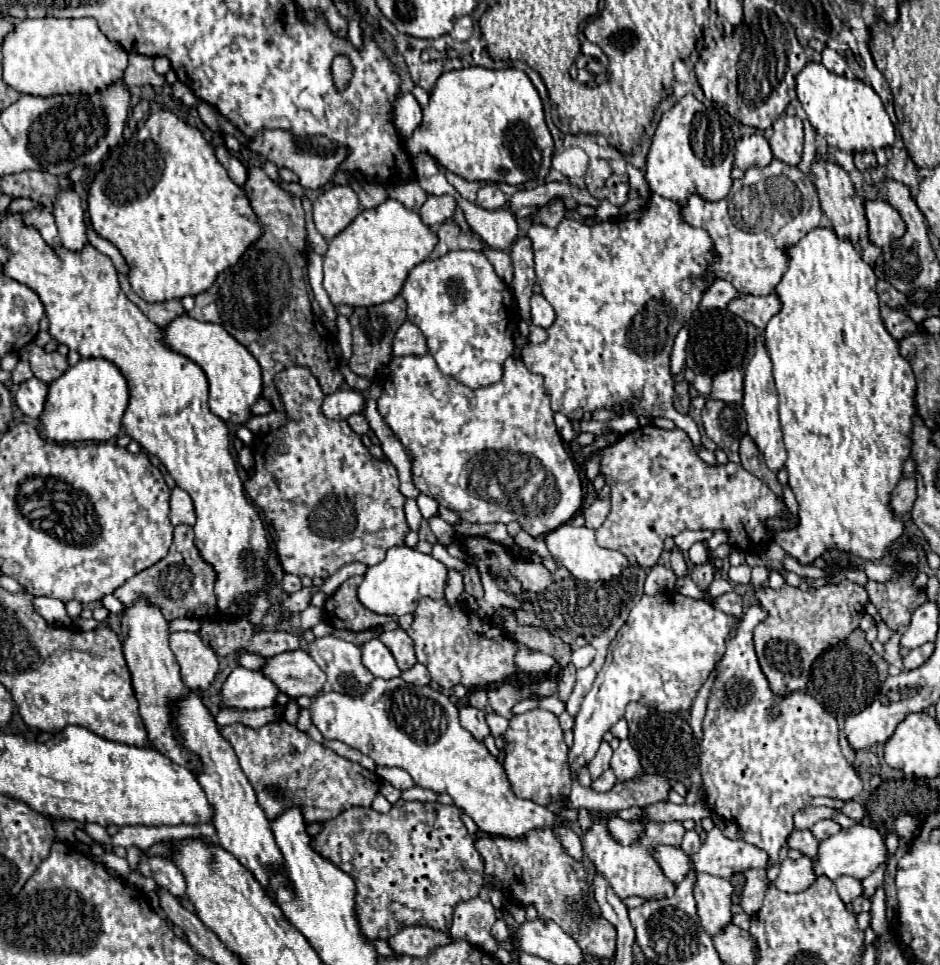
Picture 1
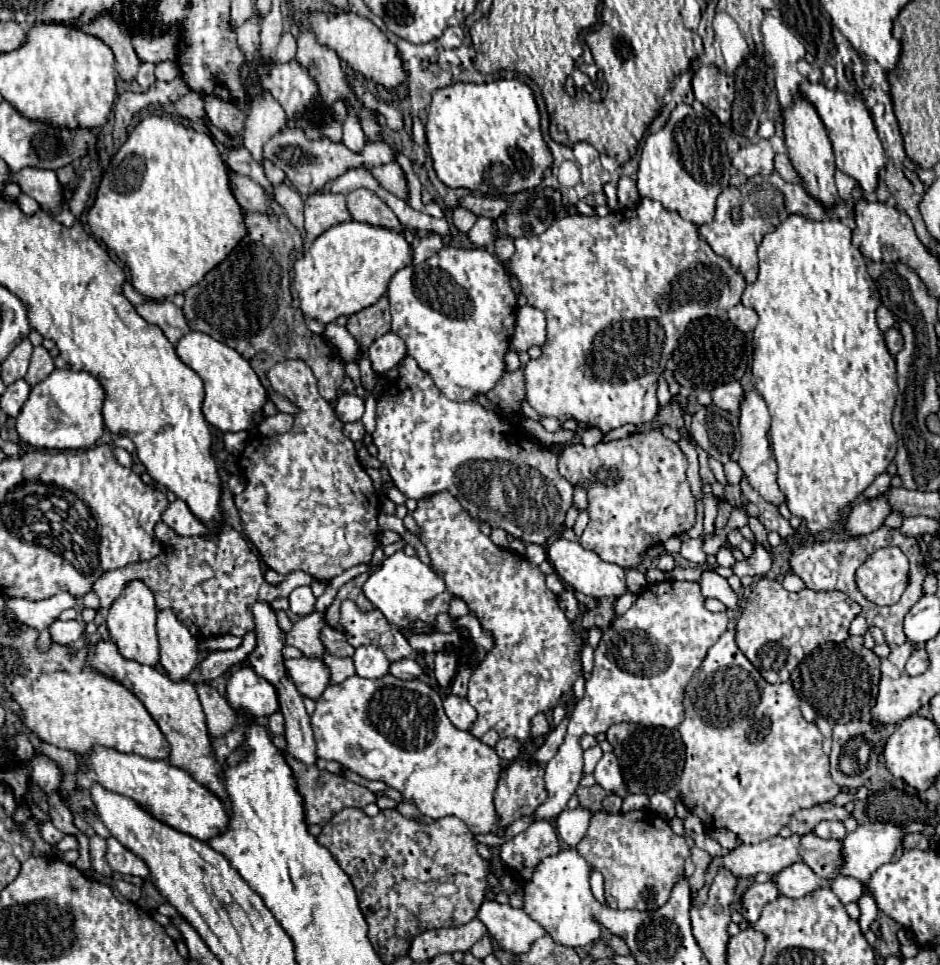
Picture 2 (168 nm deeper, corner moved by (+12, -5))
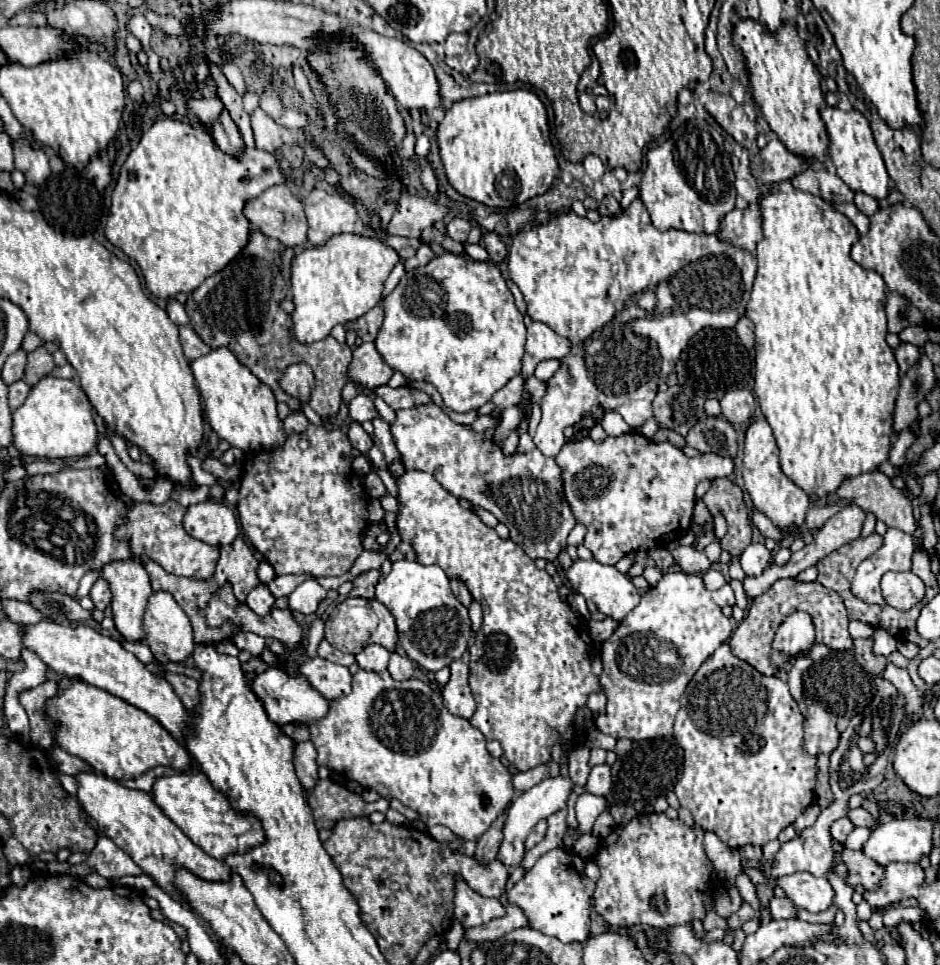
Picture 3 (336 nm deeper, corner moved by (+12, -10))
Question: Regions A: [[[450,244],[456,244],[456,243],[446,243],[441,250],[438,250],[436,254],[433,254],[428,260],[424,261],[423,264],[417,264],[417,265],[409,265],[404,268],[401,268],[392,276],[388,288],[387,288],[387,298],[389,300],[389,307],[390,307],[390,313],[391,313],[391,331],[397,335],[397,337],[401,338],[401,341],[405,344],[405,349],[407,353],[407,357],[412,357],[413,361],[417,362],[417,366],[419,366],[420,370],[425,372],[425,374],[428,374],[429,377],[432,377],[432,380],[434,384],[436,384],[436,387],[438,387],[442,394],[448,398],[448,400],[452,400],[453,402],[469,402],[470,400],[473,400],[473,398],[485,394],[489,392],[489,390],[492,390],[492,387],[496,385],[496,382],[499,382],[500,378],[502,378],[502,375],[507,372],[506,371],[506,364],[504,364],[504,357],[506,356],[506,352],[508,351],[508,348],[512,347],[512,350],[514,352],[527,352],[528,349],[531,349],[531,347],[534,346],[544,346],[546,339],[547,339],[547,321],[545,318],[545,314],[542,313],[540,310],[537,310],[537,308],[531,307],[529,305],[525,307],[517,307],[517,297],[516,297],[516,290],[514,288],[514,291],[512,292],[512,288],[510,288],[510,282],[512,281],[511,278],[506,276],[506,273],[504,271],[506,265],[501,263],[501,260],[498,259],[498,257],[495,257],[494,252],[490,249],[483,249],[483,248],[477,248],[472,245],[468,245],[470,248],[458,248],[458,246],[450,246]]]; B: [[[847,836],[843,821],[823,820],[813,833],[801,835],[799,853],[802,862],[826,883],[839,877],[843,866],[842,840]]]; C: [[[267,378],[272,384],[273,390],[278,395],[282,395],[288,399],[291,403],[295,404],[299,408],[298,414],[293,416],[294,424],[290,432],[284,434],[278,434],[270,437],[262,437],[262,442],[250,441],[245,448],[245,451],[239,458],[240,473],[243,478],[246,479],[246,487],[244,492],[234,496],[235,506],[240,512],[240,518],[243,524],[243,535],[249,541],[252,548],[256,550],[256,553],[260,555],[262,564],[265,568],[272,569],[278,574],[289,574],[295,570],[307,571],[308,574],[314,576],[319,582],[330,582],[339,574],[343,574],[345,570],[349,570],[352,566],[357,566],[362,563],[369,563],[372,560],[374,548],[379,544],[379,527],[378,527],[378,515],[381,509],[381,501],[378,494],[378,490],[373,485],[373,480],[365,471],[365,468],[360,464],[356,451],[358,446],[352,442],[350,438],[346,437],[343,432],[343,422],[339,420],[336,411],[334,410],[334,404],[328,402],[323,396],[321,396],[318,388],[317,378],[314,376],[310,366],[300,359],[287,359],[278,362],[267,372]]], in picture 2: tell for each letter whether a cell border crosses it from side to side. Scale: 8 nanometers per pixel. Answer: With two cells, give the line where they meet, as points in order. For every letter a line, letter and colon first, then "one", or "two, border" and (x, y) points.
A: two, border (517, 307), (514, 330), (509, 342), (510, 346)
B: two, border (812, 833), (820, 837), (836, 838), (841, 841)
C: one

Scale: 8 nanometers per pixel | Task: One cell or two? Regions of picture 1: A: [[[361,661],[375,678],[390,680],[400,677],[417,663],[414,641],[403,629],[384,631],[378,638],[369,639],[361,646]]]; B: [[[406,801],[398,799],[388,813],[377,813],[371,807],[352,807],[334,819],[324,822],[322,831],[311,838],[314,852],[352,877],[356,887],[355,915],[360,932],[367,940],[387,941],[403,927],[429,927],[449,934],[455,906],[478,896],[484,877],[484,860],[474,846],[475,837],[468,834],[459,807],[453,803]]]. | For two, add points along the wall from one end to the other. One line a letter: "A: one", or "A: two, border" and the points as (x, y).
A: two, border (379, 638), (393, 656), (397, 666), (403, 671)
B: one

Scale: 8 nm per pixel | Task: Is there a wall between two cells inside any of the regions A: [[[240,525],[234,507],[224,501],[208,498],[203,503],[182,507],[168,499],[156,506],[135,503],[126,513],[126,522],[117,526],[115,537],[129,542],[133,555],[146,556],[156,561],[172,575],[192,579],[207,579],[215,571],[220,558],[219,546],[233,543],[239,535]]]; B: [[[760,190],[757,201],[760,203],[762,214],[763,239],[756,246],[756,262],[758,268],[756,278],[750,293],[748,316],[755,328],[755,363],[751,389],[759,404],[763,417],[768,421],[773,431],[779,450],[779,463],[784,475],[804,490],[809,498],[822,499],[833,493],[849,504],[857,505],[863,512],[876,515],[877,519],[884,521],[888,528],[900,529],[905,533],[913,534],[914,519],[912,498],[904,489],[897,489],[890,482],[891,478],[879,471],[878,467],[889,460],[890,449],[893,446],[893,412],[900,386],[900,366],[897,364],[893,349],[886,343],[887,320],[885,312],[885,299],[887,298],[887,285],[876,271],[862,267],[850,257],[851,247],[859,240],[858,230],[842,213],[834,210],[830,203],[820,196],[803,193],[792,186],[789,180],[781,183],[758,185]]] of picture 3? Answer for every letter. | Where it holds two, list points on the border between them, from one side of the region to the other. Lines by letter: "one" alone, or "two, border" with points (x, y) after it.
A: two, border (186, 508), (181, 519), (183, 528), (194, 538), (218, 546)
B: two, border (878, 471), (863, 472), (852, 478), (845, 479), (835, 491), (836, 493)

